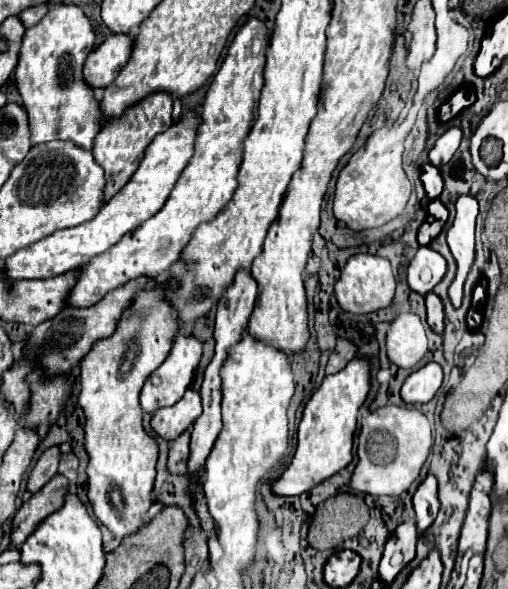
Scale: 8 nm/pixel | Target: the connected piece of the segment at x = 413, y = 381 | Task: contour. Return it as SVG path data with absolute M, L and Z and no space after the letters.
M428 362L426 366L414 370L404 386L402 386L402 400L406 404L422 404L430 402L442 384L442 366L436 362Z

